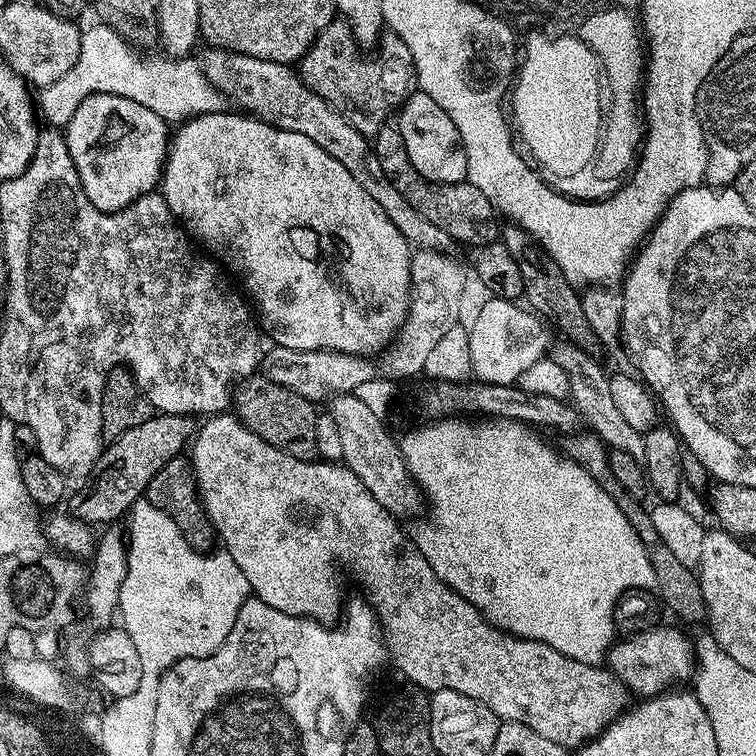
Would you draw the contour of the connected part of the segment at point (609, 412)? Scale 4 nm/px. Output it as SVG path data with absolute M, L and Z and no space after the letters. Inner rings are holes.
M561 342L550 352L550 359L562 366L572 383L571 403L580 414L581 421L591 431L595 432L598 439L611 450L626 450L634 459L644 459L644 433L633 430L628 423L622 419L622 413L614 406L610 398L609 373L600 369L600 364L593 355L584 352L571 342Z

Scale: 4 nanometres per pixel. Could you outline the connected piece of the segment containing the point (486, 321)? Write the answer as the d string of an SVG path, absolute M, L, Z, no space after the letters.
M488 298L468 328L471 375L481 384L516 384L522 370L545 359L549 351L548 328L540 316L511 300Z

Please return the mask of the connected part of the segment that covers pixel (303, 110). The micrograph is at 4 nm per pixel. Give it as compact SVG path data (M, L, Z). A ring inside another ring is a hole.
M226 48L207 49L202 67L206 78L213 86L218 89L221 96L232 100L237 109L251 114L258 120L265 120L266 123L272 124L275 128L290 130L294 134L306 134L310 142L318 142L330 158L338 158L346 170L386 210L386 218L398 226L398 230L408 239L409 245L417 249L432 249L436 252L447 253L448 247L454 244L450 234L446 230L438 230L430 218L422 218L402 194L398 194L398 188L390 178L386 178L386 170L382 170L382 162L378 162L378 154L375 147L370 143L369 137L364 136L340 112L336 112L313 90L307 88L303 80L289 65L279 64L273 60L263 60L262 58L250 58L246 54L230 52Z

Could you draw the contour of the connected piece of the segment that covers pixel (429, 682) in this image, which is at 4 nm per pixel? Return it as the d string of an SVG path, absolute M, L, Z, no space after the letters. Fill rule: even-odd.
M234 414L209 415L203 422L205 424L199 425L190 444L190 459L196 475L196 491L199 492L200 500L204 503L204 509L212 523L213 533L218 537L219 543L220 540L224 543L221 544L223 551L228 552L230 558L234 558L234 562L238 562L238 570L242 570L242 574L246 574L246 582L255 599L266 602L266 606L274 606L274 610L282 610L291 616L301 615L300 604L304 604L303 611L305 613L311 614L321 622L331 621L331 616L336 611L337 615L342 608L342 600L340 604L340 596L336 593L336 567L339 564L345 564L356 575L357 582L364 584L365 593L363 592L363 595L380 618L380 626L384 630L384 643L388 645L391 663L394 662L400 667L401 674L406 678L405 681L411 682L417 688L423 689L424 692L431 694L438 690L458 690L458 694L466 694L466 698L474 698L478 702L482 702L494 715L500 717L501 721L522 722L522 726L530 726L530 730L538 730L538 734L550 738L550 742L558 742L569 750L575 750L581 744L587 744L589 740L599 736L613 720L619 717L621 712L629 707L628 687L613 672L608 671L607 667L578 662L574 658L563 656L558 650L537 640L523 640L521 636L511 636L508 632L495 628L473 604L466 602L466 598L459 596L453 588L445 586L434 574L430 562L426 562L426 558L422 558L411 535L400 529L401 521L390 515L380 505L378 498L374 498L374 494L370 494L370 490L366 490L366 486L362 486L358 474L354 474L354 470L350 470L343 462L329 462L321 458L314 460L294 458L290 454L278 450L278 446L270 446L270 442L258 438L258 434L254 434L254 430L247 428Z

